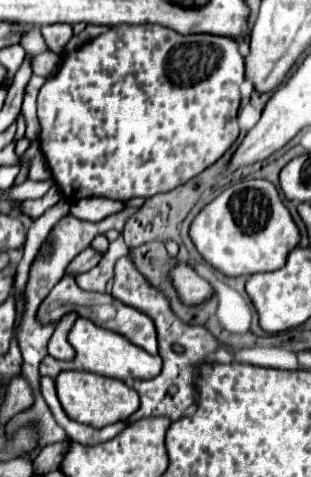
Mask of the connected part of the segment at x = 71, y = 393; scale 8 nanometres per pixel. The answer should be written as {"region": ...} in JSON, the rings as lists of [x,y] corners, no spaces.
{"region":[[[62,371],[58,373],[56,381],[56,393],[62,403],[62,409],[66,415],[78,423],[90,425],[90,427],[106,427],[118,421],[128,419],[140,405],[138,395],[134,389],[124,385],[122,381],[102,377],[96,373],[84,373],[84,371]]]}

